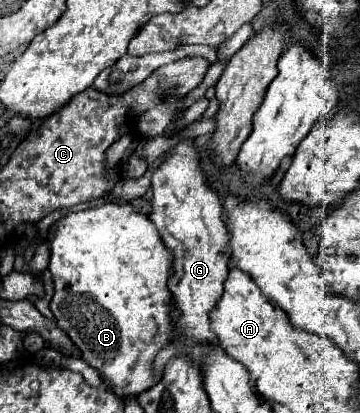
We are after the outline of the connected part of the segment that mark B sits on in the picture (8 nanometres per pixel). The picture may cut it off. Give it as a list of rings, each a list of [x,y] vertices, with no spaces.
[[[109,203],[77,213],[69,213],[49,231],[53,277],[51,311],[57,319],[57,327],[63,329],[73,345],[81,351],[81,359],[99,371],[105,385],[121,397],[139,397],[161,381],[155,375],[155,355],[171,341],[171,291],[167,279],[171,277],[171,251],[163,247],[159,233],[151,219],[137,213],[129,203]]]

